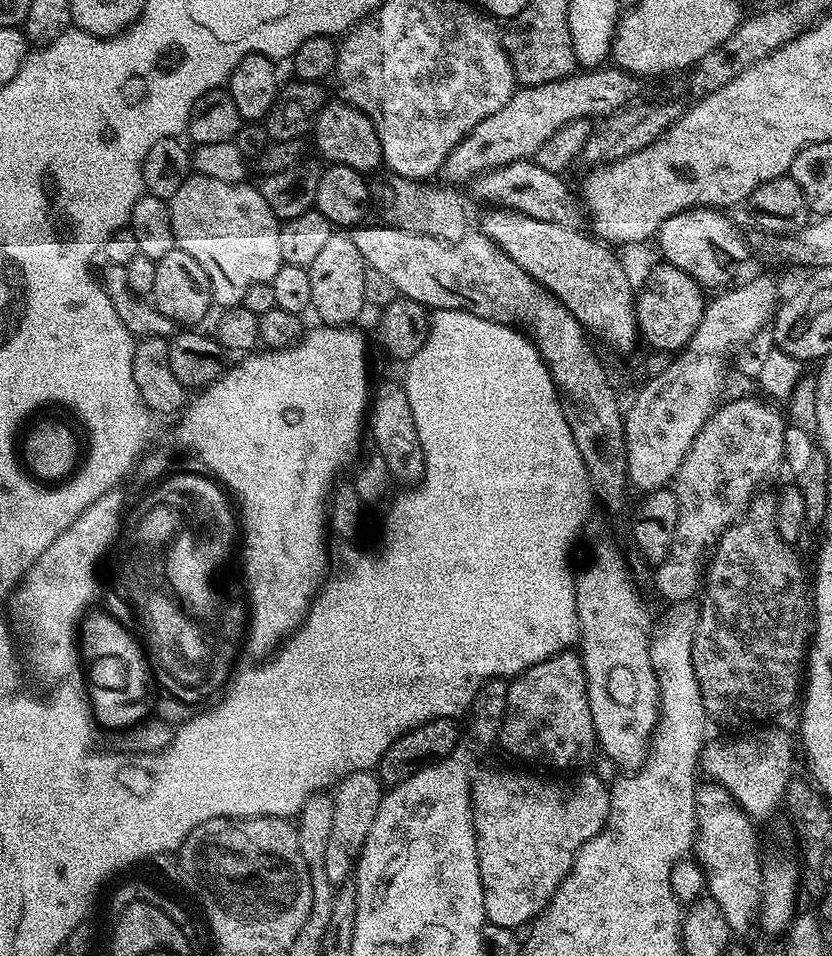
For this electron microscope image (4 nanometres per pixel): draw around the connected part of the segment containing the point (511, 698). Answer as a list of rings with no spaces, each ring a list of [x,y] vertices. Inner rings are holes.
[[[561,650],[533,668],[527,668],[509,683],[504,727],[500,730],[498,744],[520,760],[533,760],[552,768],[576,768],[592,755],[597,755],[596,731],[588,709],[588,679],[579,651]]]

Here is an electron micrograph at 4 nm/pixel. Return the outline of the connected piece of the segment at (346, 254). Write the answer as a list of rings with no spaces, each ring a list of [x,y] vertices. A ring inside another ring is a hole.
[[[344,230],[333,231],[332,237],[325,242],[314,262],[308,264],[310,274],[311,311],[321,325],[340,326],[345,322],[356,322],[360,311],[366,308],[365,295],[365,262],[358,246],[354,246],[351,235]]]

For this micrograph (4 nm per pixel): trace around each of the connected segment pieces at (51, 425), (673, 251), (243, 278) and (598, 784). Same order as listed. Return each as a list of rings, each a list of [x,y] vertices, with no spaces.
[[[54,398],[40,400],[12,428],[12,460],[16,460],[20,476],[45,490],[68,488],[68,480],[80,477],[80,428],[68,428],[68,424],[80,424],[80,416],[64,416],[64,408],[76,408],[76,404]]]
[[[688,208],[666,218],[654,237],[655,243],[660,243],[663,259],[690,274],[690,278],[708,290],[720,290],[739,281],[745,275],[744,267],[752,252],[743,234],[736,229],[735,222],[728,216],[731,215],[714,208]]]
[[[192,174],[170,201],[176,246],[186,250],[206,270],[212,299],[221,309],[243,305],[246,290],[254,282],[270,284],[285,264],[278,243],[281,221],[270,210],[259,187],[251,188],[250,184],[218,182]]]
[[[484,772],[475,777],[472,782],[472,821],[476,831],[476,845],[480,855],[480,877],[484,891],[484,914],[489,925],[497,928],[519,929],[519,924],[527,925],[536,919],[550,902],[550,898],[558,890],[558,886],[572,871],[572,863],[576,860],[578,850],[599,834],[604,828],[610,814],[610,788],[596,776],[580,776],[573,784],[547,784],[536,776],[523,776],[520,772]]]

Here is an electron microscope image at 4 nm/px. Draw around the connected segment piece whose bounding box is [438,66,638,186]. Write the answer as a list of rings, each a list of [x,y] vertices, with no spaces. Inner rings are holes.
[[[601,66],[595,70],[577,71],[561,80],[517,87],[510,102],[506,102],[502,110],[490,114],[490,118],[482,118],[482,122],[478,122],[478,126],[474,126],[474,130],[470,130],[470,134],[466,134],[466,138],[462,138],[462,142],[458,142],[454,150],[450,150],[446,162],[439,170],[439,179],[448,186],[461,186],[460,184],[464,183],[467,185],[483,176],[484,173],[506,166],[510,162],[531,160],[542,146],[542,142],[546,142],[546,138],[562,130],[562,126],[575,120],[588,120],[593,118],[592,116],[596,116],[595,118],[611,116],[612,113],[619,112],[621,108],[631,105],[634,100],[632,95],[636,92],[636,84],[638,84],[637,77],[630,75],[629,72],[623,72],[615,66]]]

